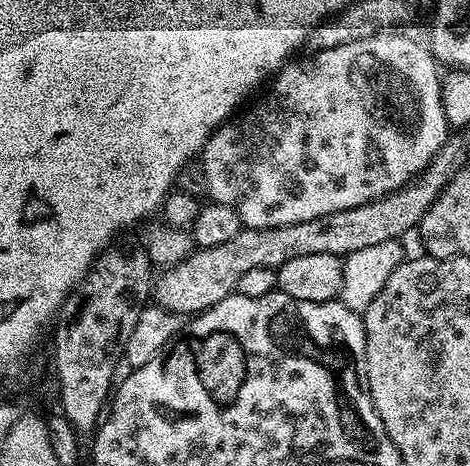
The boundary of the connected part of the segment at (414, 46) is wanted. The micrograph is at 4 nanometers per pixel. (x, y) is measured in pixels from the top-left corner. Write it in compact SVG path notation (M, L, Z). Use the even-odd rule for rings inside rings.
M385 30L358 42L313 51L313 56L308 56L305 60L296 58L285 64L267 85L269 96L265 100L258 101L244 117L241 115L239 119L233 118L217 128L216 133L205 142L202 171L207 195L215 203L233 208L239 214L240 223L244 228L277 228L294 222L306 222L310 218L318 218L338 210L350 210L354 206L368 204L379 196L386 196L389 192L397 192L405 184L412 183L436 157L440 147L447 142L450 125L440 97L442 72L439 72L441 69L436 57L425 45L423 48L418 41L411 40L402 33L400 30Z

